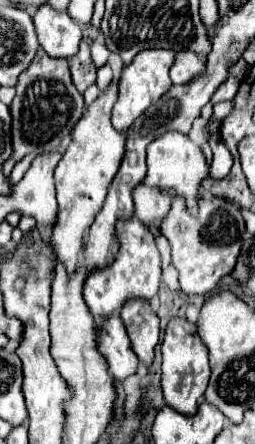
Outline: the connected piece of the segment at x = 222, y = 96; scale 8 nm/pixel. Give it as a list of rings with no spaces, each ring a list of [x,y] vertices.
[[[227,77],[225,79],[225,83],[213,93],[213,97],[211,97],[211,103],[215,105],[215,103],[219,103],[219,101],[231,101],[233,97],[235,97],[235,93],[237,93],[237,89],[239,89],[239,81],[237,79],[233,79],[233,77]]]

